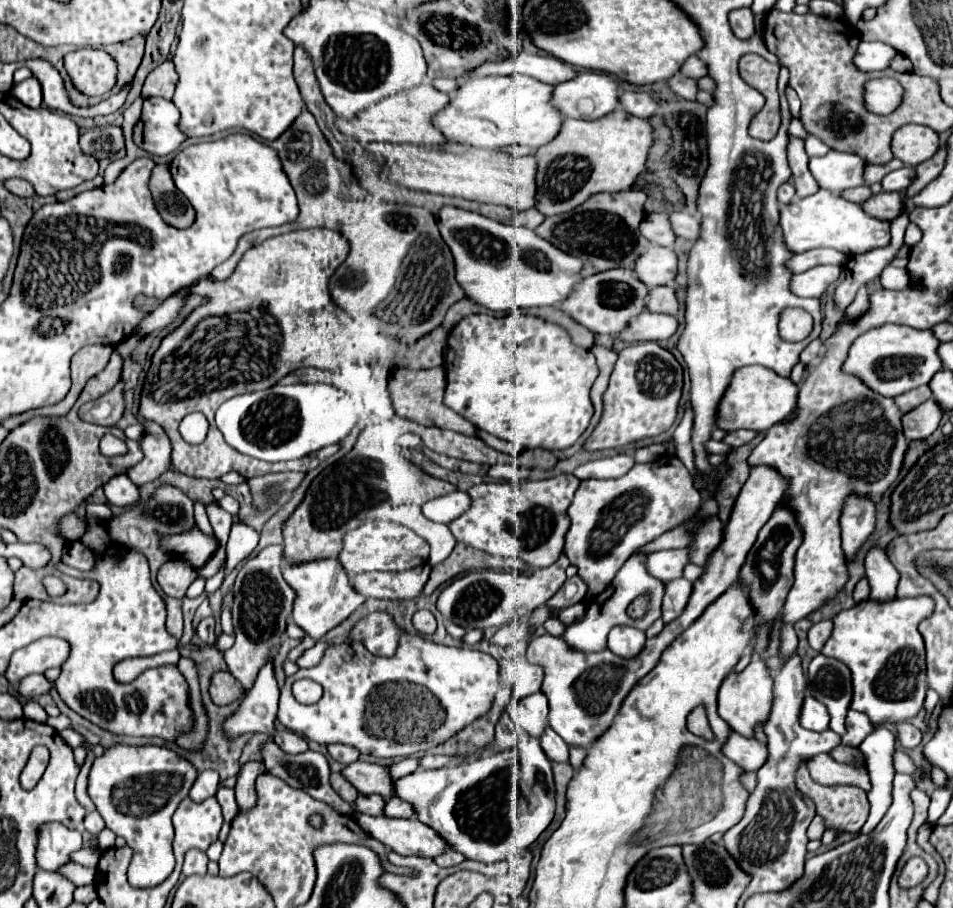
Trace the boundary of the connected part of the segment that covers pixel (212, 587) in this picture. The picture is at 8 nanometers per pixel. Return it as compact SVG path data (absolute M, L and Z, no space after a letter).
M226 564L218 571L217 574L206 580L205 593L210 594L216 591L222 584L224 579L224 570Z

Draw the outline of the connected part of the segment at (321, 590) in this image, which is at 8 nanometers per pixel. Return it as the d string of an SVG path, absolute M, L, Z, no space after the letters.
M310 560L304 564L286 564L284 562L282 572L284 572L284 580L298 594L298 598L294 602L292 618L312 640L320 640L328 630L332 630L334 626L344 622L366 600L360 592L356 592L352 588L348 574L338 560Z

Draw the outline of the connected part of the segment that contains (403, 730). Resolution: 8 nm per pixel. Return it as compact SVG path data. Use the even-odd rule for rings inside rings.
M402 630L398 640L396 654L390 658L370 654L362 642L346 638L344 642L326 648L322 660L308 670L298 670L294 676L286 678L286 684L280 690L282 704L278 706L278 720L292 732L320 742L332 744L342 742L358 748L362 754L372 754L376 758L406 758L416 752L426 752L428 748L442 744L444 740L452 738L460 728L472 724L492 708L494 694L498 690L498 662L480 650L462 646L444 646L422 638L420 634L410 634ZM298 678L310 678L324 688L322 698L316 704L300 704L292 696L292 682ZM410 686L412 686L412 720L410 720ZM370 694L378 694L378 712L372 710L372 720L368 720L368 700Z

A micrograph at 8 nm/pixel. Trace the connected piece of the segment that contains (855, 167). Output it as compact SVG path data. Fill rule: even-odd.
M830 150L826 156L810 158L810 172L820 188L842 192L848 188L864 186L864 170L868 160L852 152Z

